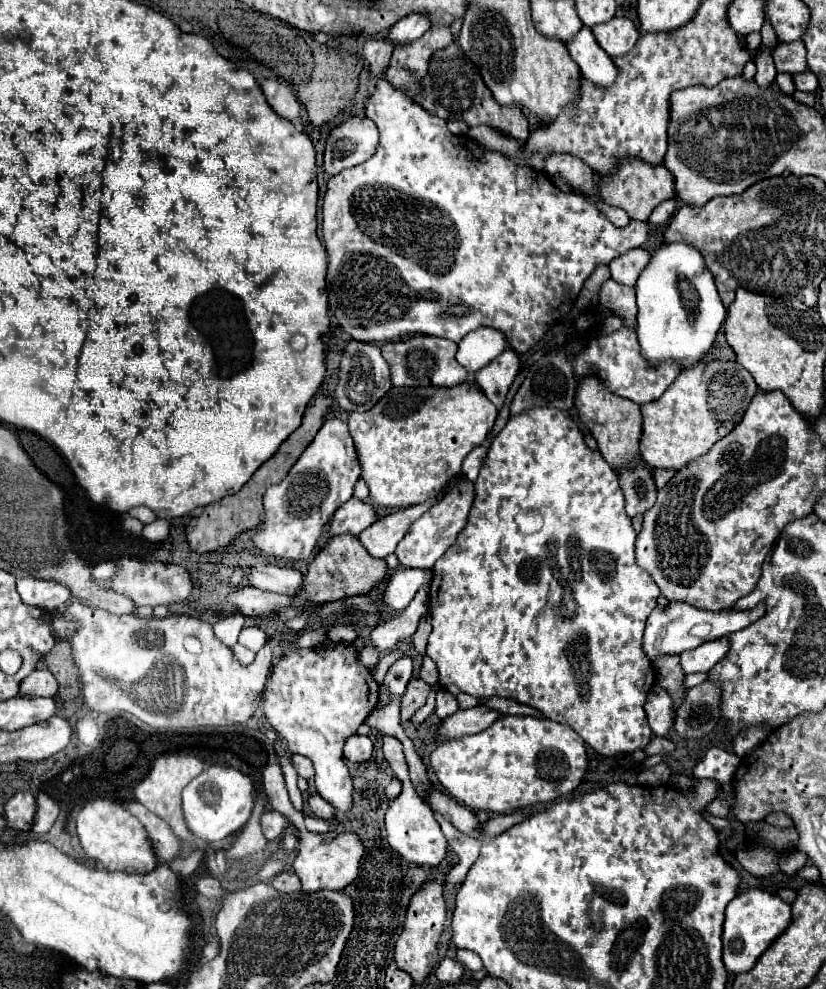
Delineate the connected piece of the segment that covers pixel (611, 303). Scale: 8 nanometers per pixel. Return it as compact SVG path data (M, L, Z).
M604 282L600 288L600 304L622 318L626 328L636 326L636 292L630 286L620 286L620 282Z

